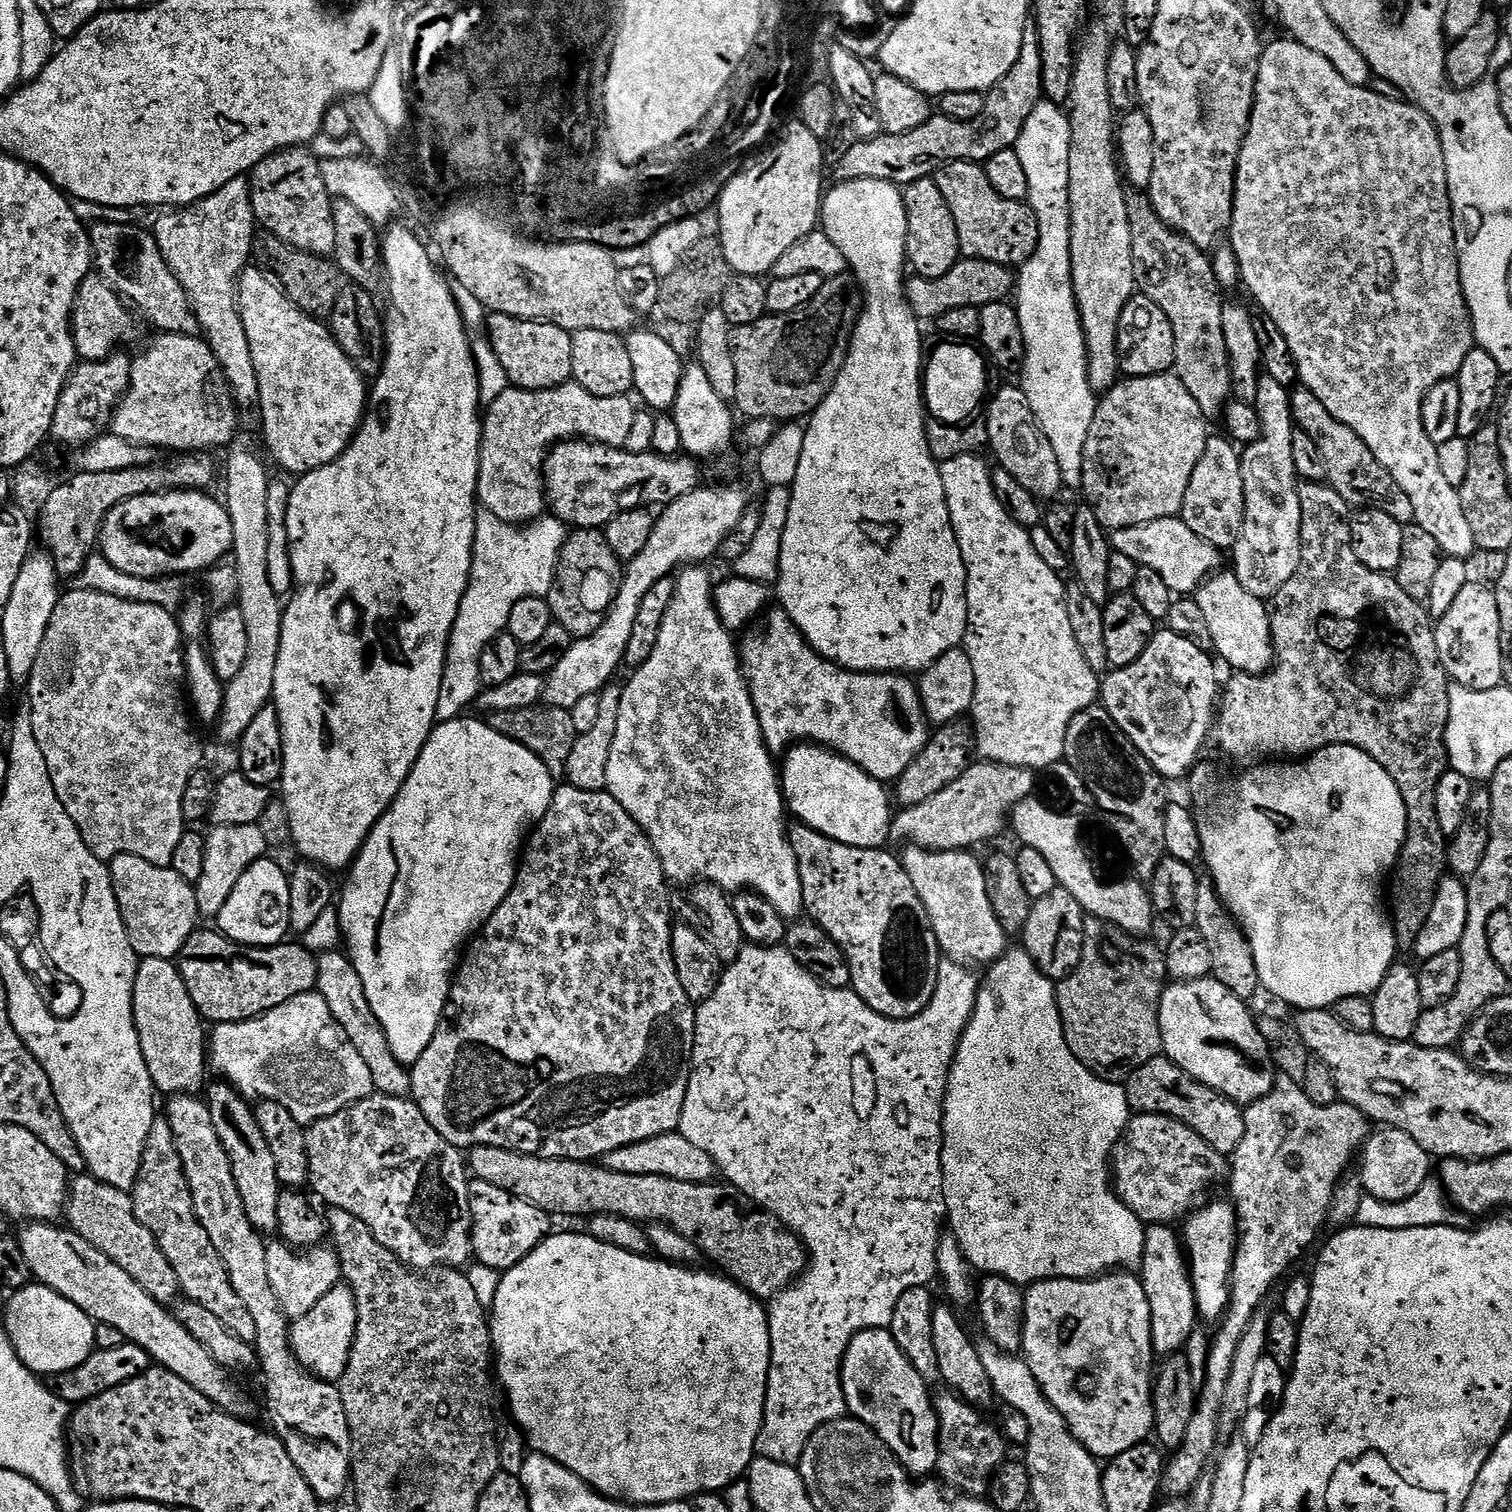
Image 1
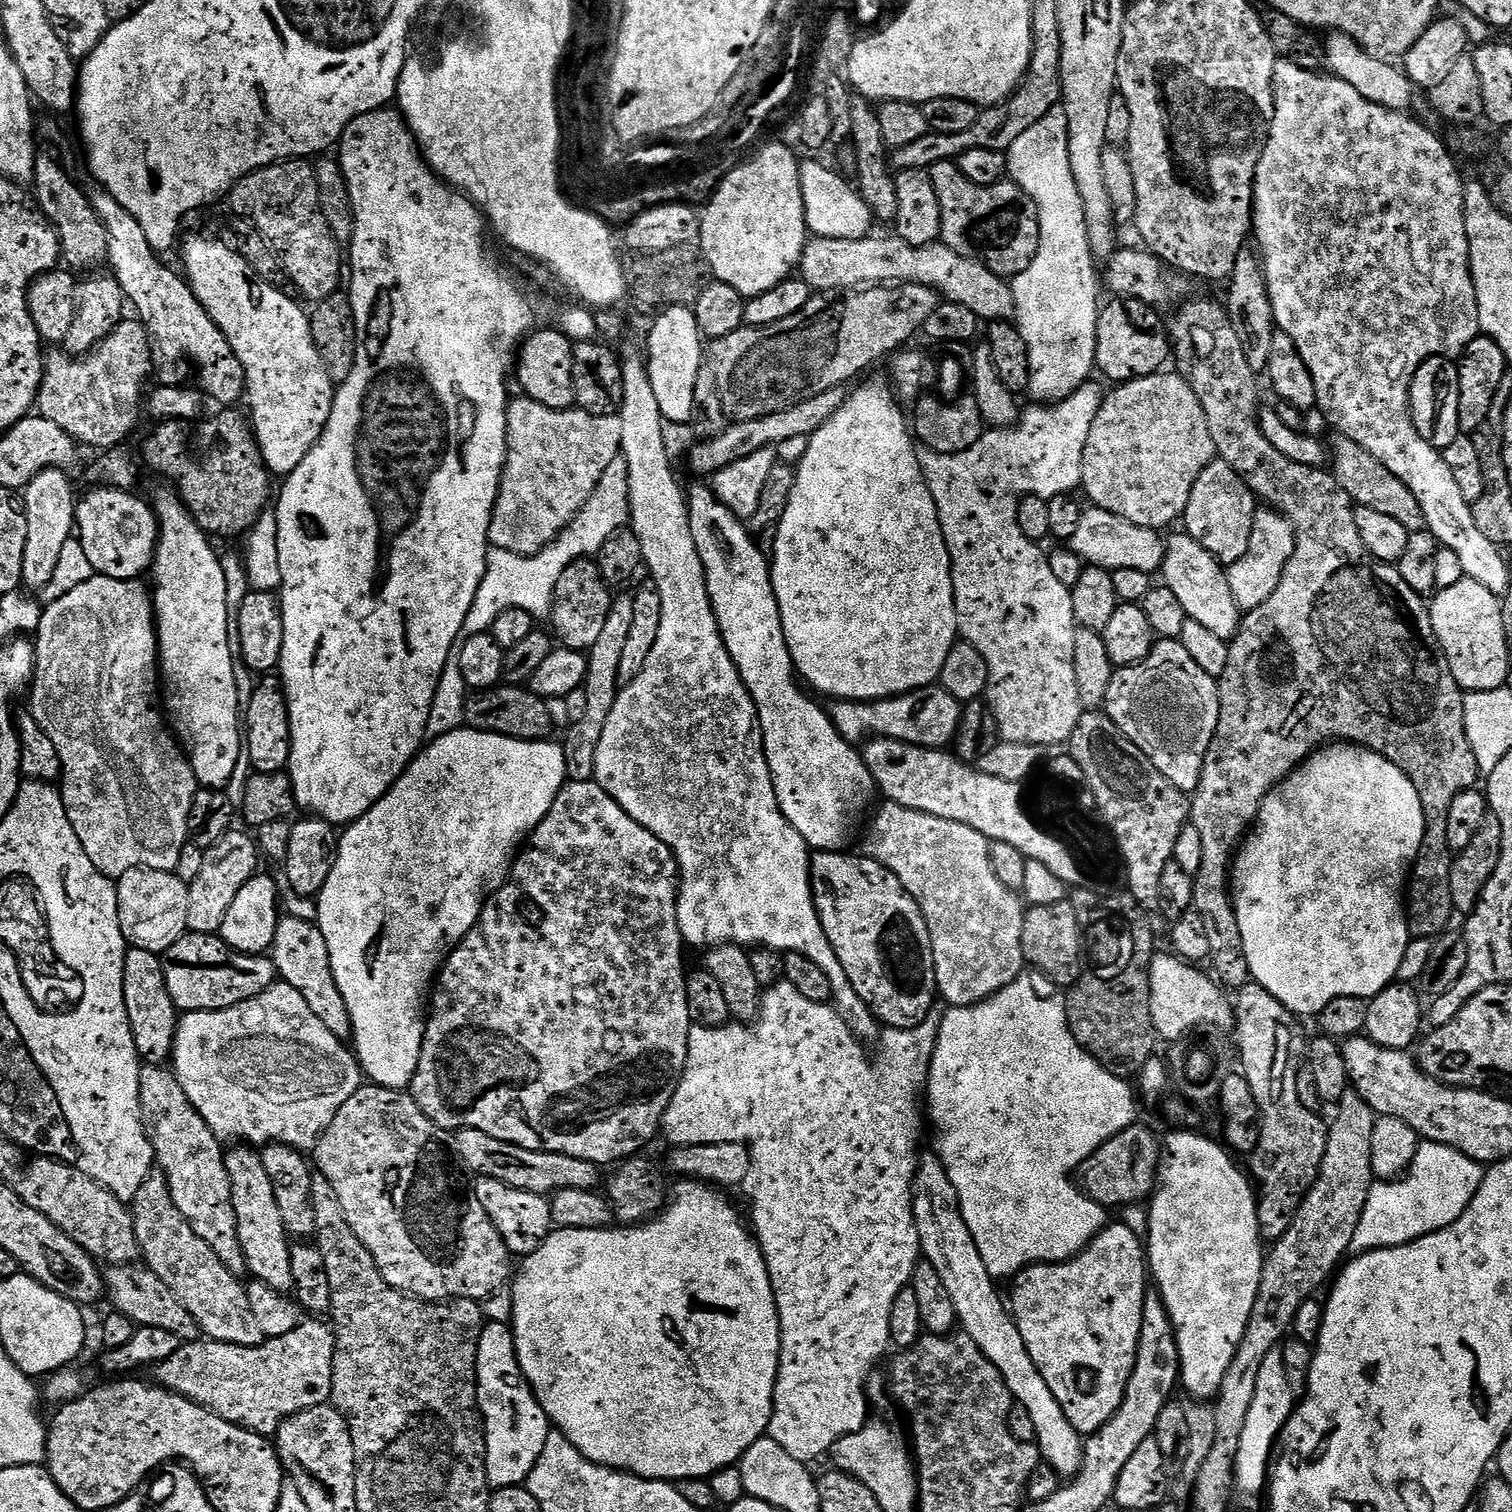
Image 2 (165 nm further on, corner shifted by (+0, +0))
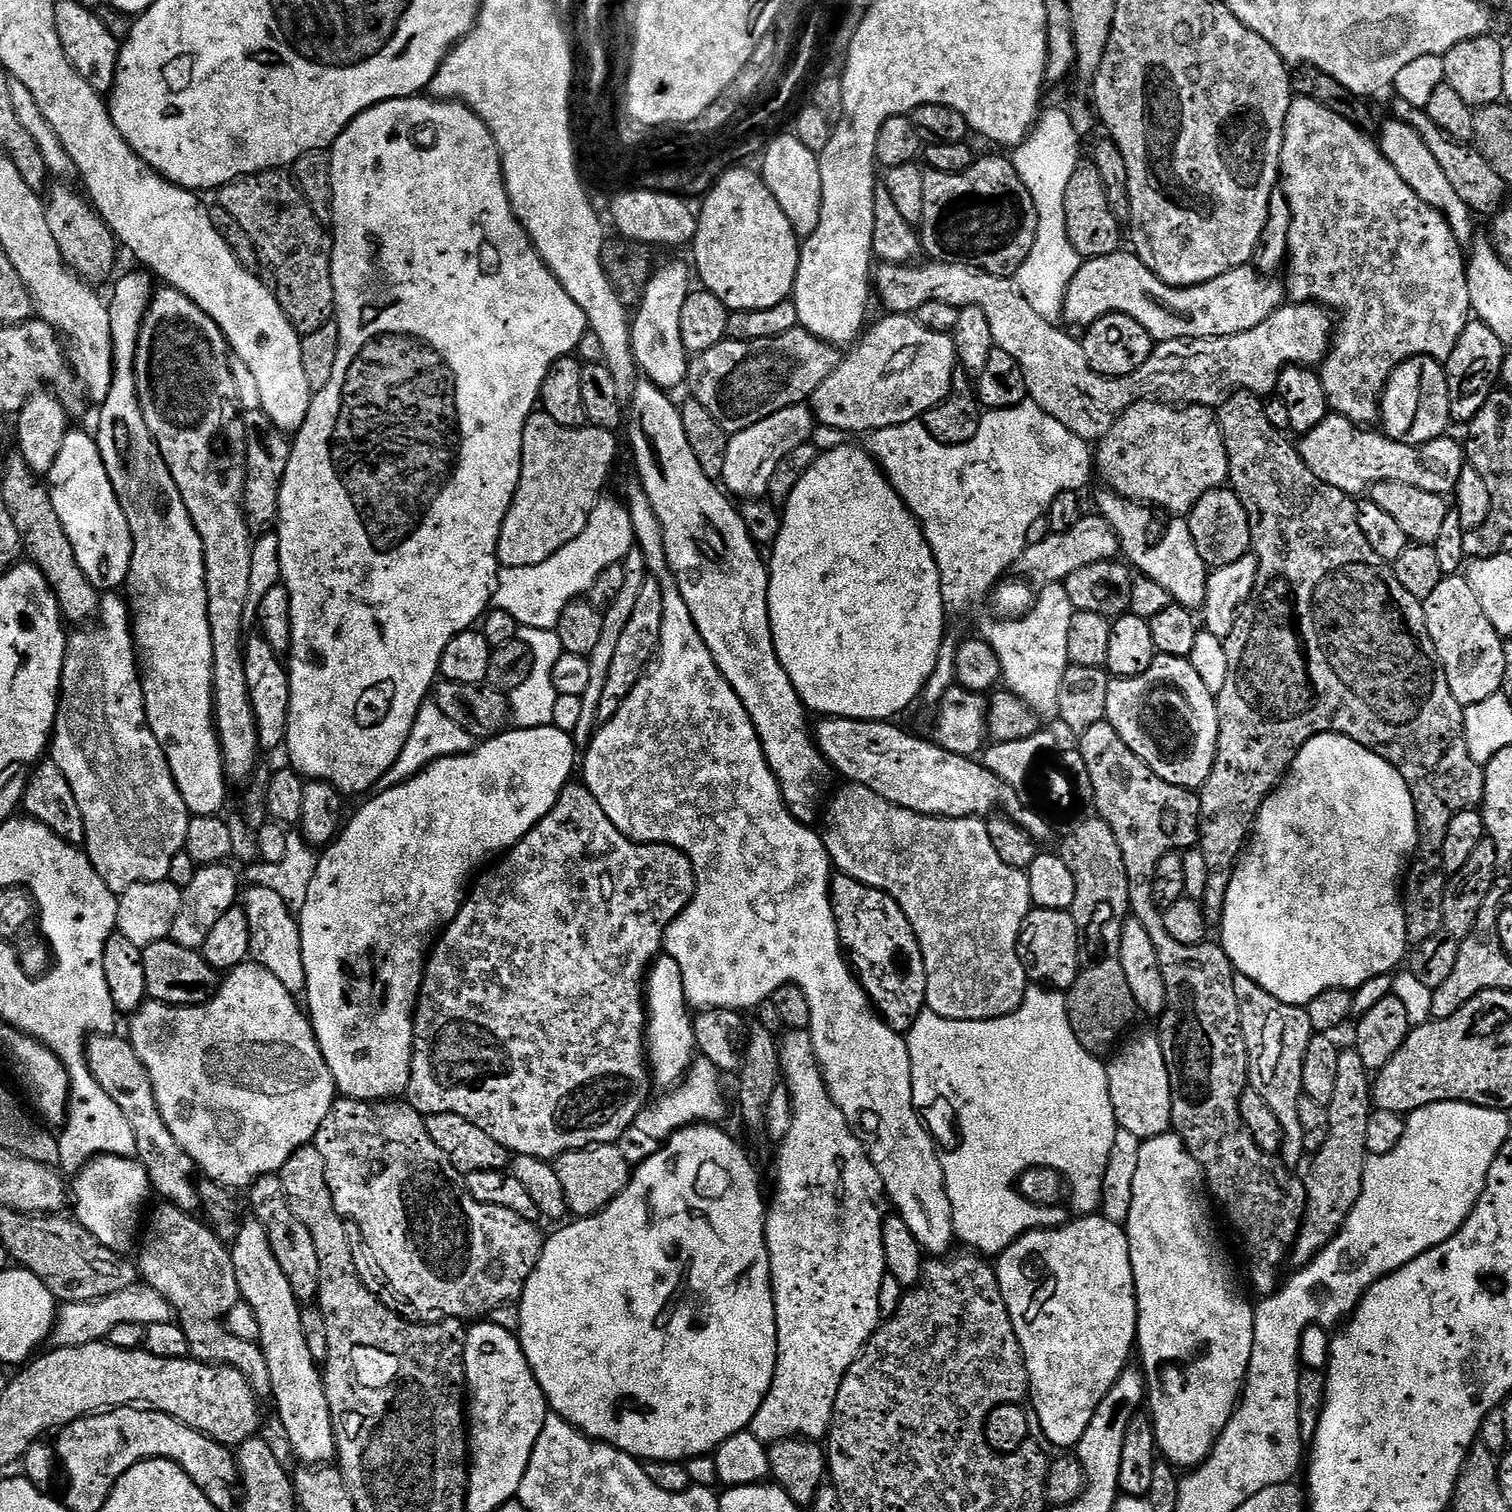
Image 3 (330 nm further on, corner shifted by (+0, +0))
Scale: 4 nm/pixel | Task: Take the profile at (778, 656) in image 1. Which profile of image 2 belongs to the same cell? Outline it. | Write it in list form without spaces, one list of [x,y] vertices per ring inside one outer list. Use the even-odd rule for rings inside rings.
[[[958,642],[950,650],[946,666],[942,666],[938,684],[918,688],[914,692],[904,692],[901,696],[887,696],[884,700],[835,701],[831,705],[833,708],[830,708],[832,724],[842,734],[842,738],[853,746],[879,738],[906,742],[919,748],[947,749],[955,741],[956,732],[960,728],[961,702],[981,699],[988,691],[988,667],[982,654],[978,654],[974,646]]]

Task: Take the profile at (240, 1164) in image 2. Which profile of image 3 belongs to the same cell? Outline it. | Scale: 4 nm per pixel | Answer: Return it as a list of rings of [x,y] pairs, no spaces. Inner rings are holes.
[[[255,1218],[245,1219],[240,1225],[240,1232],[237,1234],[235,1240],[231,1241],[230,1251],[232,1253],[232,1261],[234,1262],[234,1274],[238,1278],[238,1286],[240,1287],[240,1298],[243,1303],[246,1303],[254,1310],[254,1316],[258,1318],[258,1328],[260,1335],[258,1343],[260,1348],[264,1351],[266,1358],[266,1366],[270,1370],[270,1382],[272,1383],[272,1391],[270,1393],[271,1399],[276,1399],[276,1412],[280,1415],[280,1424],[284,1427],[284,1432],[288,1435],[288,1444],[296,1451],[296,1456],[308,1466],[324,1466],[329,1462],[337,1459],[336,1454],[336,1435],[332,1429],[332,1415],[330,1414],[330,1406],[326,1402],[326,1390],[324,1389],[324,1378],[321,1369],[318,1367],[317,1360],[310,1354],[310,1346],[306,1346],[306,1334],[302,1334],[302,1318],[300,1313],[302,1311],[301,1301],[296,1299],[294,1290],[290,1286],[290,1278],[286,1278],[286,1274],[282,1272],[282,1266],[278,1264],[278,1258],[274,1256],[274,1250],[270,1244],[270,1238],[260,1221]]]

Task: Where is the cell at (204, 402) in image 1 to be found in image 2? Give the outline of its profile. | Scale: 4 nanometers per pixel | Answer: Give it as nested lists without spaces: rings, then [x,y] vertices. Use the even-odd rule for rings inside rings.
[[[125,318],[97,348],[82,357],[69,359],[60,350],[52,350],[49,356],[47,353],[44,360],[44,377],[40,382],[40,393],[36,395],[35,407],[39,415],[54,422],[54,426],[62,426],[62,430],[66,430],[66,434],[70,434],[72,439],[81,445],[89,444],[90,447],[96,448],[95,450],[111,450],[123,445],[124,439],[135,430],[136,423],[140,420],[140,408],[142,412],[140,391],[148,380],[148,371],[152,368],[152,356],[154,360],[150,337],[144,325],[139,319]]]

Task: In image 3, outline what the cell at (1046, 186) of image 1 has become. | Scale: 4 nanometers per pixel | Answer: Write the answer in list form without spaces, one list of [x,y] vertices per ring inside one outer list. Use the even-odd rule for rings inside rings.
[[[1062,106],[1046,108],[1023,143],[1013,149],[1014,154],[1010,158],[1025,186],[1035,189],[1034,206],[1038,210],[1038,234],[1034,238],[1034,250],[1026,254],[1026,262],[1022,262],[1014,279],[1020,285],[1026,302],[1034,306],[1034,311],[1053,322],[1059,321],[1064,315],[1068,287],[1082,263],[1082,257],[1078,250],[1074,250],[1070,234],[1066,232],[1066,186],[1082,162],[1080,144],[1082,138],[1074,130],[1067,109]]]

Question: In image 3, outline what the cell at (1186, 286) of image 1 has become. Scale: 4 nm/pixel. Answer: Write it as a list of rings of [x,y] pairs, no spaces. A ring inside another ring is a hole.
[[[1243,390],[1232,393],[1218,408],[1218,419],[1222,438],[1226,442],[1228,451],[1228,480],[1233,492],[1238,494],[1242,506],[1246,506],[1246,514],[1250,522],[1250,534],[1252,535],[1252,547],[1254,555],[1260,561],[1258,566],[1258,578],[1252,591],[1252,597],[1244,603],[1240,609],[1240,616],[1234,622],[1234,630],[1230,630],[1227,640],[1224,641],[1226,650],[1226,662],[1230,662],[1230,670],[1226,674],[1226,686],[1216,698],[1216,709],[1218,710],[1218,746],[1214,766],[1210,770],[1210,778],[1206,778],[1204,787],[1199,789],[1200,798],[1200,838],[1198,847],[1206,858],[1206,867],[1210,878],[1206,885],[1206,894],[1202,901],[1204,914],[1209,925],[1219,925],[1220,919],[1224,917],[1226,906],[1226,890],[1230,890],[1230,878],[1234,874],[1236,865],[1252,835],[1256,822],[1256,815],[1260,812],[1262,802],[1284,779],[1288,769],[1292,767],[1298,750],[1310,738],[1320,736],[1324,732],[1337,732],[1339,736],[1350,738],[1366,750],[1378,754],[1386,762],[1390,762],[1402,774],[1406,786],[1412,795],[1414,810],[1416,811],[1416,829],[1418,830],[1418,842],[1415,853],[1407,865],[1406,879],[1402,884],[1402,899],[1404,901],[1404,913],[1406,914],[1406,934],[1409,945],[1415,946],[1426,942],[1426,938],[1434,938],[1434,934],[1444,931],[1444,915],[1442,914],[1442,902],[1446,894],[1448,876],[1442,866],[1442,842],[1446,842],[1446,829],[1454,814],[1465,812],[1471,808],[1479,809],[1484,802],[1484,770],[1481,764],[1470,758],[1470,750],[1466,746],[1464,737],[1464,710],[1465,705],[1457,702],[1454,694],[1450,694],[1450,682],[1446,682],[1446,670],[1438,658],[1438,650],[1434,650],[1434,638],[1430,638],[1430,630],[1426,626],[1426,614],[1424,605],[1394,574],[1392,564],[1378,558],[1374,550],[1370,550],[1370,542],[1366,542],[1366,534],[1358,526],[1358,514],[1356,513],[1357,501],[1346,495],[1342,490],[1334,490],[1334,486],[1326,486],[1322,478],[1314,478],[1314,474],[1302,462],[1300,449],[1295,443],[1287,440],[1281,429],[1270,426],[1270,418],[1264,413],[1264,400],[1259,395],[1245,392]]]

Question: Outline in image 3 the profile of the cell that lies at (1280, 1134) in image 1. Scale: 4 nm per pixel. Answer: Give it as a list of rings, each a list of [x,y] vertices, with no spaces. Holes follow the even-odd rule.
[[[1239,974],[1234,978],[1234,994],[1238,994],[1242,1034],[1248,1047],[1248,1083],[1258,1090],[1258,1094],[1262,1094],[1262,1098],[1266,1098],[1266,1106],[1274,1110],[1278,1126],[1282,1126],[1284,1144],[1280,1147],[1279,1155],[1285,1164],[1296,1166],[1306,1156],[1304,1132],[1298,1122],[1298,1100],[1304,1091],[1302,1057],[1314,1035],[1310,1014],[1307,1007],[1282,1002],[1262,990],[1258,982]]]

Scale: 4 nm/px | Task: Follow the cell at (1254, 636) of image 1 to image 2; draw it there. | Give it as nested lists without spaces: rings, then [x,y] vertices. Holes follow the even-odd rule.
[[[1186,534],[1167,537],[1162,565],[1163,587],[1174,590],[1178,602],[1182,602],[1182,610],[1186,610],[1189,620],[1206,626],[1206,630],[1218,634],[1218,638],[1231,641],[1240,628],[1242,609],[1234,602],[1230,594],[1230,584],[1225,565],[1219,564],[1194,538]]]

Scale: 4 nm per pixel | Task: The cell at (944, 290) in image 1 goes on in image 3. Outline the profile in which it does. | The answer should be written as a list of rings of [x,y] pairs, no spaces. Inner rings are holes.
[[[799,326],[770,338],[733,340],[725,338],[710,350],[697,352],[688,362],[688,379],[691,399],[702,402],[710,414],[731,434],[741,432],[778,410],[811,401],[813,394],[834,374],[842,359],[835,344],[828,344]]]

